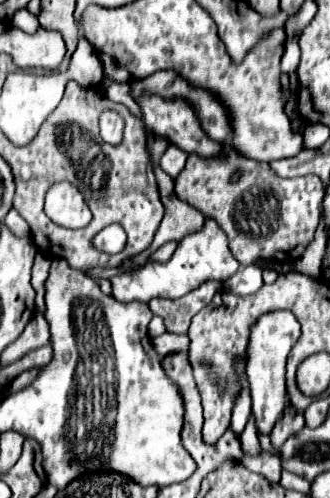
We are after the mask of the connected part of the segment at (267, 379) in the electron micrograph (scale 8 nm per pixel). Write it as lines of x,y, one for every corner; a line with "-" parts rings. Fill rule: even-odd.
271,311
259,317
255,323
255,329
251,329
251,341
249,341
249,361
247,361
247,377
251,387
251,411
255,417
257,433
269,435
275,423
283,417
283,411
287,407
287,393
285,393
285,361
289,351
293,349
295,341
299,339
301,329
291,315
291,311

